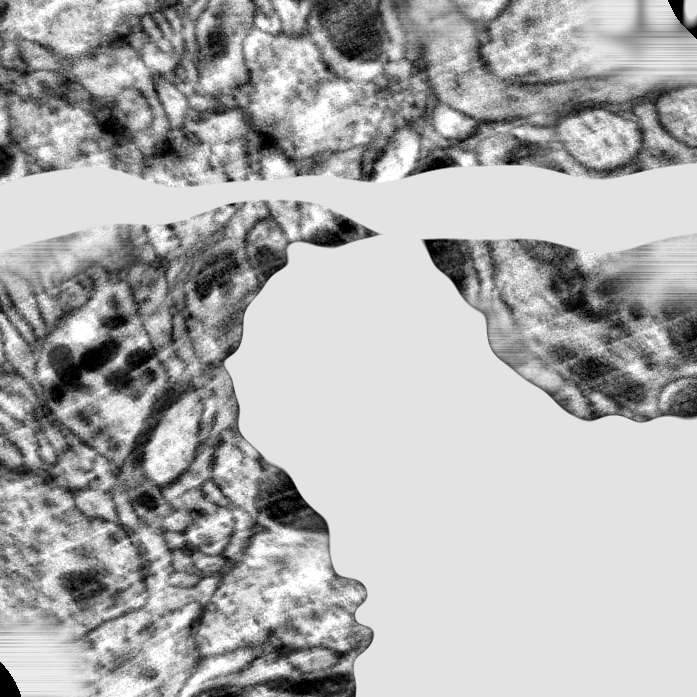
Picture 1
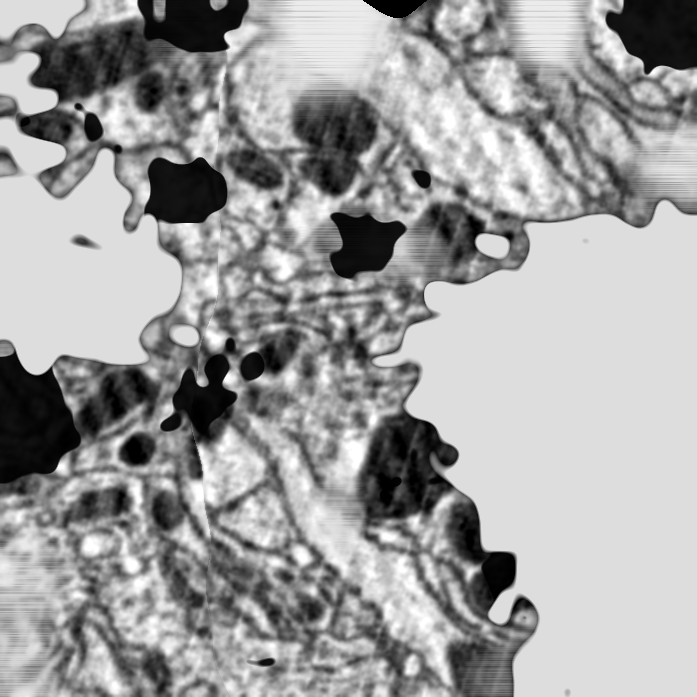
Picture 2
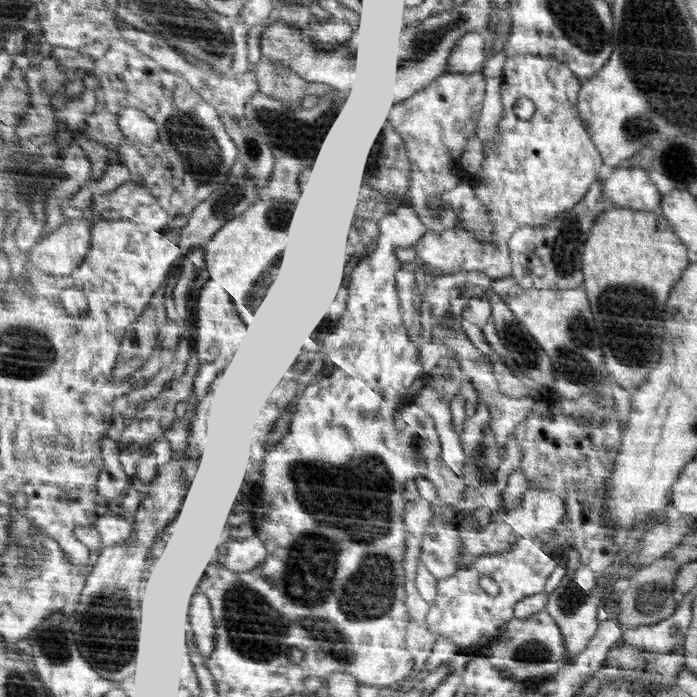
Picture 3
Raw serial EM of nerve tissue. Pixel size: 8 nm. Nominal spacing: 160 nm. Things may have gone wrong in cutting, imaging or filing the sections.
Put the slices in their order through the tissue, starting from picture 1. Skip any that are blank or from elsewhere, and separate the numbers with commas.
1, 2, 3

